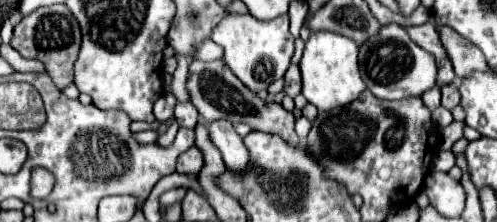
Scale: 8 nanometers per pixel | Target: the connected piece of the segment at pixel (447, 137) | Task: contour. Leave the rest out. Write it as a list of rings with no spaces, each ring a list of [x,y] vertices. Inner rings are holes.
[[[452,120],[452,124],[448,124],[444,130],[442,130],[442,148],[444,150],[450,150],[452,144],[456,140],[460,140],[464,136],[464,122],[456,122]]]

